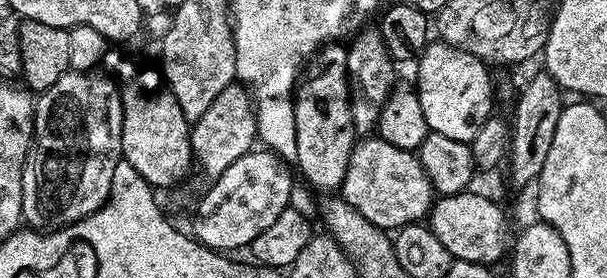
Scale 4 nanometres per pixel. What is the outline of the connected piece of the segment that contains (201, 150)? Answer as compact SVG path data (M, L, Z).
M241 84L228 86L215 98L207 112L190 127L194 161L213 181L239 158L252 150L257 137L257 112L250 91Z

